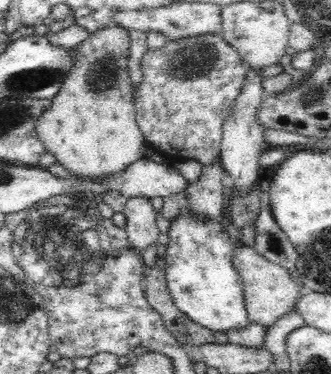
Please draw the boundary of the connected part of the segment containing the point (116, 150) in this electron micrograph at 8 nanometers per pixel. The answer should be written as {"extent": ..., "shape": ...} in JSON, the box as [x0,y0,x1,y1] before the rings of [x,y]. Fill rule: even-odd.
{"extent":[35,27,148,181],"shape":[[[106,27],[102,31],[92,33],[86,42],[74,48],[75,67],[70,71],[60,91],[51,99],[50,109],[44,111],[41,119],[38,119],[35,129],[46,147],[46,152],[52,153],[58,163],[74,175],[74,178],[91,181],[109,179],[145,157],[148,145],[137,124],[133,87],[128,74],[129,47],[128,31],[121,27]]]}

